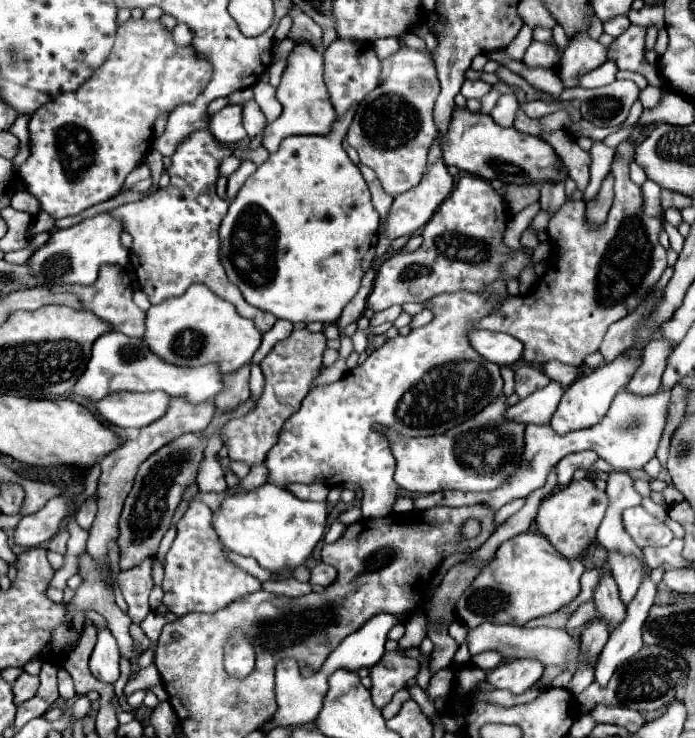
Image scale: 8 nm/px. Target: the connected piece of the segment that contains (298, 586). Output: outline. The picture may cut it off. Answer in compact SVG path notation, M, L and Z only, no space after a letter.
M291 578L291 580L283 580L283 582L267 582L267 584L263 584L263 590L297 598L297 596L311 594L311 584L303 584L303 582L297 582Z

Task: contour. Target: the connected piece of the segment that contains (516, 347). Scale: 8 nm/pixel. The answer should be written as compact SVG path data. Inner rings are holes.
M473 330L469 332L469 342L473 350L477 350L485 360L495 362L495 364L507 364L511 366L513 362L521 360L523 344L515 340L509 334L499 334L499 332L489 332L489 330Z

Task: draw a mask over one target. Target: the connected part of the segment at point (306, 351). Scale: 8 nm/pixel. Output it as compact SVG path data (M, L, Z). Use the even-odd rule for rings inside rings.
M293 330L289 338L277 342L273 350L265 356L261 362L261 370L265 374L265 390L261 398L257 400L255 410L251 410L247 416L227 422L221 428L221 434L225 436L225 446L229 450L231 460L241 460L247 464L261 464L267 456L267 452L275 446L279 430L283 422L295 414L301 406L301 400L309 394L311 382L317 378L321 370L321 356L325 350L325 334L313 334L309 330Z

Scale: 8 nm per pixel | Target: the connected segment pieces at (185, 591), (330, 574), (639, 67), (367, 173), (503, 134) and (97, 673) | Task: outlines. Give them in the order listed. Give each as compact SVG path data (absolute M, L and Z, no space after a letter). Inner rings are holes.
M193 500L183 518L177 522L177 538L165 554L163 568L163 606L167 606L167 610L175 616L185 616L189 612L213 614L237 602L239 598L261 590L261 582L257 578L227 560L225 546L211 528L211 510L201 500Z
M317 564L313 570L311 570L311 584L315 586L329 586L329 584L333 584L333 580L335 580L335 576L337 576L337 572L335 572L335 568L333 566L327 566L327 564Z
M631 24L625 34L613 40L613 44L607 48L609 58L615 58L617 66L621 70L631 70L637 74L643 74L651 86L663 86L663 78L657 70L657 66L647 66L643 54L645 54L645 26Z
M359 164L359 168L361 168L361 174L363 174L363 178L365 178L365 182L367 182L369 190L371 190L375 210L379 212L381 224L383 224L383 220L387 218L387 212L389 212L389 208L391 208L391 204L393 204L393 198L391 198L389 194L385 194L385 190L381 188L381 184L379 184L379 180L377 180L377 176L375 176L375 172L373 172L371 168L367 168L367 166L363 166L363 164Z
M461 106L453 108L449 128L441 136L441 152L447 166L457 166L479 178L501 180L507 184L559 180L565 174L561 160L545 140L515 128L501 128L489 114L475 114Z
M107 628L99 630L97 644L89 660L89 668L91 674L101 682L113 684L119 678L119 648Z

